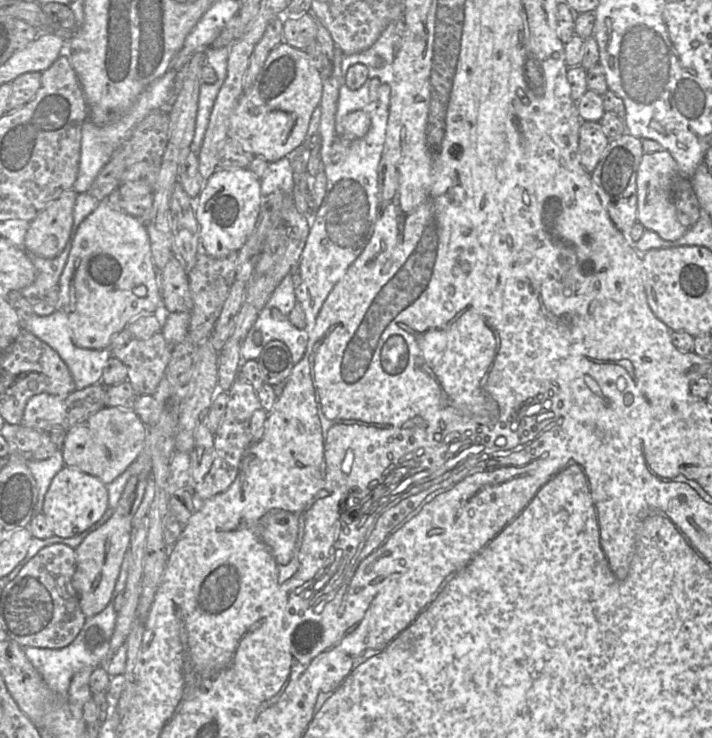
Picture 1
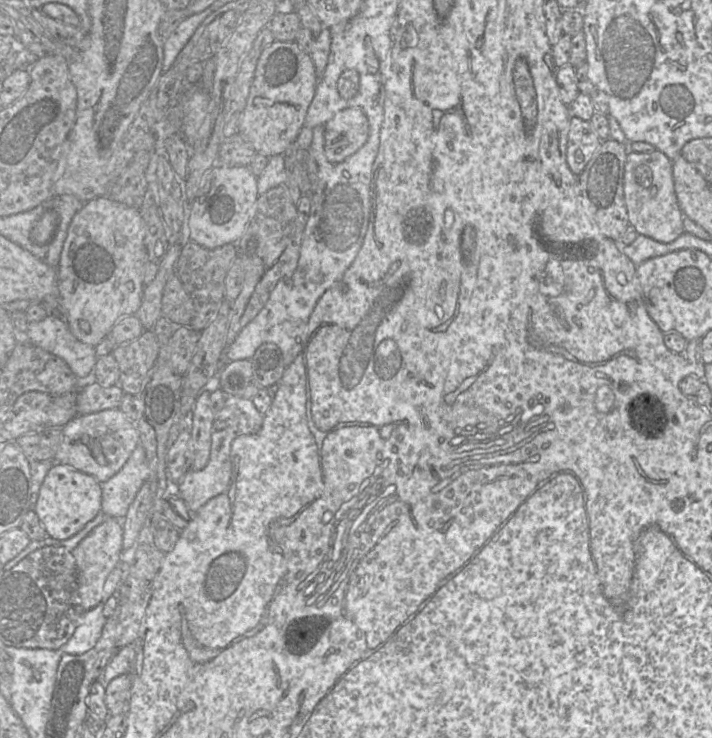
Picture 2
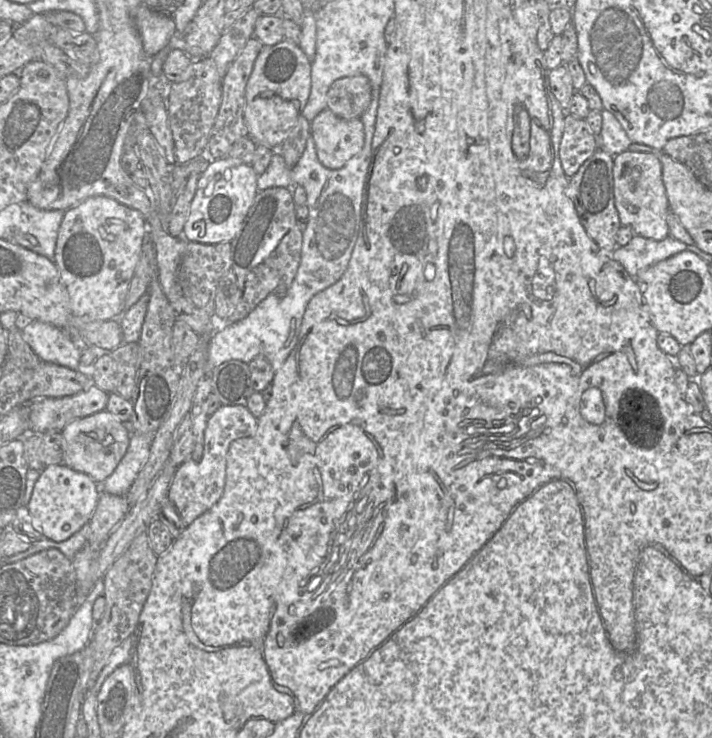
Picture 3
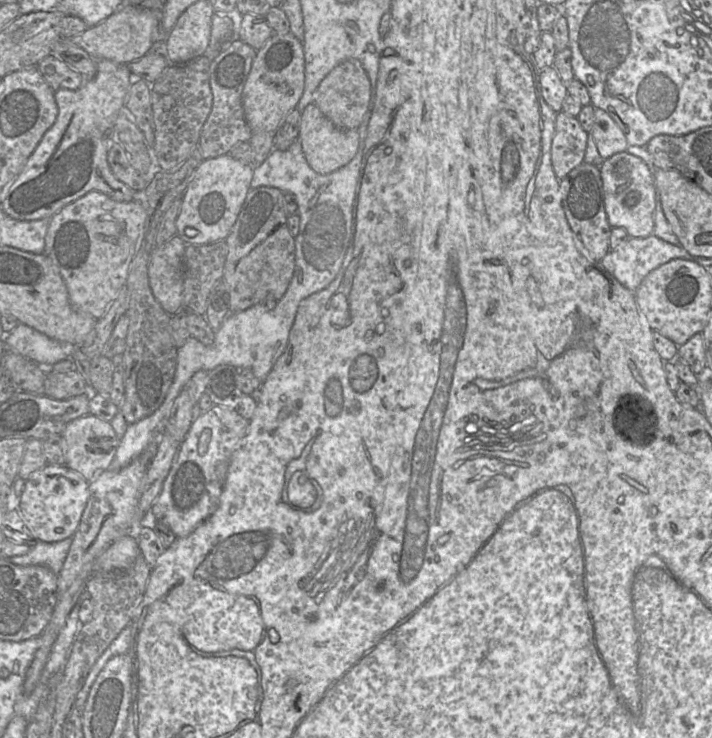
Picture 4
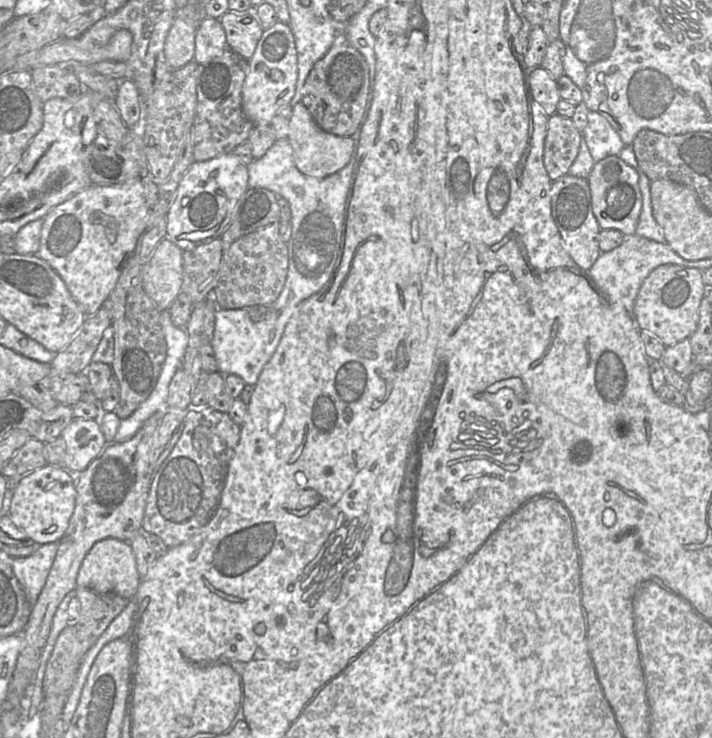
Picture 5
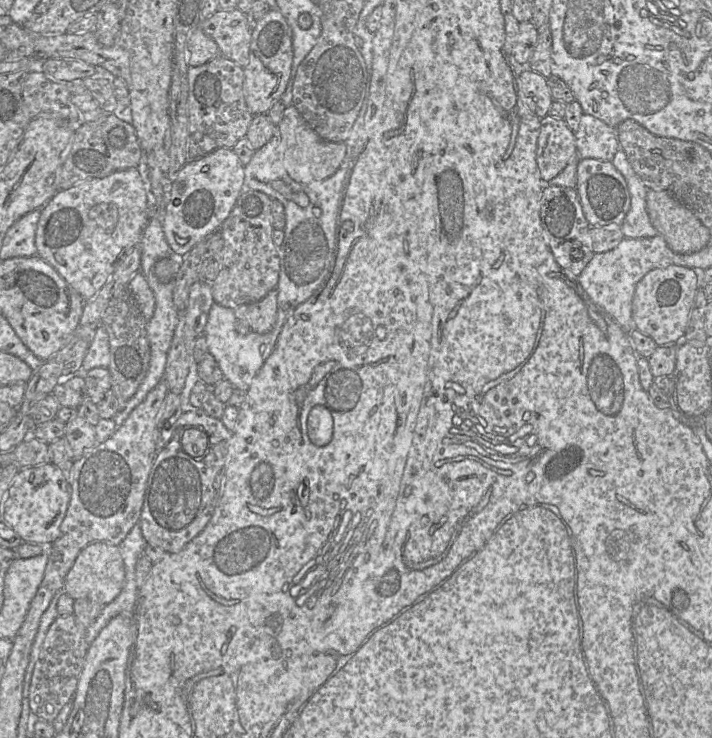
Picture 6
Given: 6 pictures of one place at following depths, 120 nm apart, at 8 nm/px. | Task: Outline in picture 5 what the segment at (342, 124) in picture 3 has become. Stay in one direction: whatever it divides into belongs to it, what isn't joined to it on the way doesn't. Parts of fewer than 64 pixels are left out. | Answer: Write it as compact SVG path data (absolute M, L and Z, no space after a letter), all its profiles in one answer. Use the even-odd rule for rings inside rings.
M301 102L293 106L288 140L293 149L296 167L301 173L315 178L332 175L346 166L355 156L356 141L352 137L341 137L323 131Z

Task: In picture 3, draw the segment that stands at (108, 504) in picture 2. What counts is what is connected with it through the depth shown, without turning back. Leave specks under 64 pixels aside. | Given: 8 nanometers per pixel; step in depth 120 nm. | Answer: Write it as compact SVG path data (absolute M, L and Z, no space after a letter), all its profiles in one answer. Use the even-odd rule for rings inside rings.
M131 433L126 454L114 472L102 483L102 491L113 495L126 496L149 458L153 436L145 433Z

